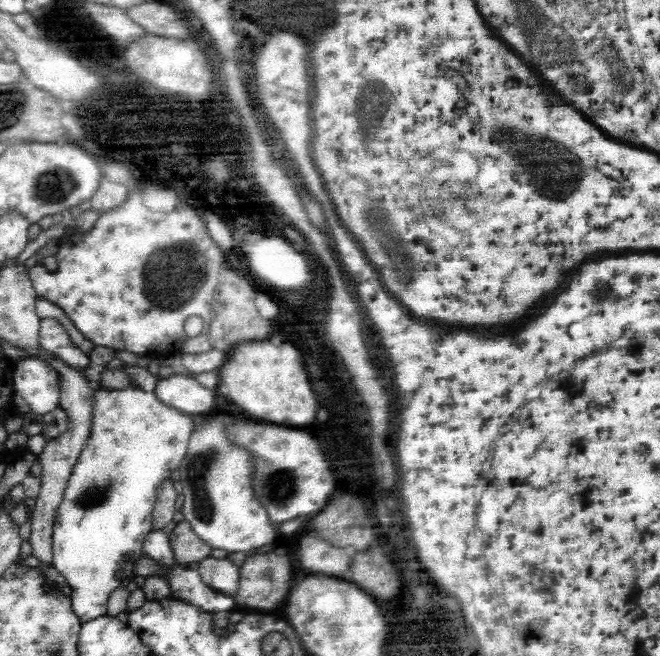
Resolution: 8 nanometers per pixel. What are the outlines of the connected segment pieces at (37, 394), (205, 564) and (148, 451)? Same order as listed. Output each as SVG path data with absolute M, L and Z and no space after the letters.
M28 357L16 362L11 384L34 415L46 415L59 408L60 377L44 361Z
M207 557L198 564L198 571L206 586L228 596L238 592L239 568L229 560Z
M132 385L118 391L98 388L96 402L91 397L91 406L90 437L67 481L62 504L54 514L52 534L53 567L66 578L71 588L72 608L81 624L107 614L110 592L134 577L134 566L142 558L143 542L153 530L157 490L174 470L180 468L195 428L195 417L162 404L154 391L144 392Z

